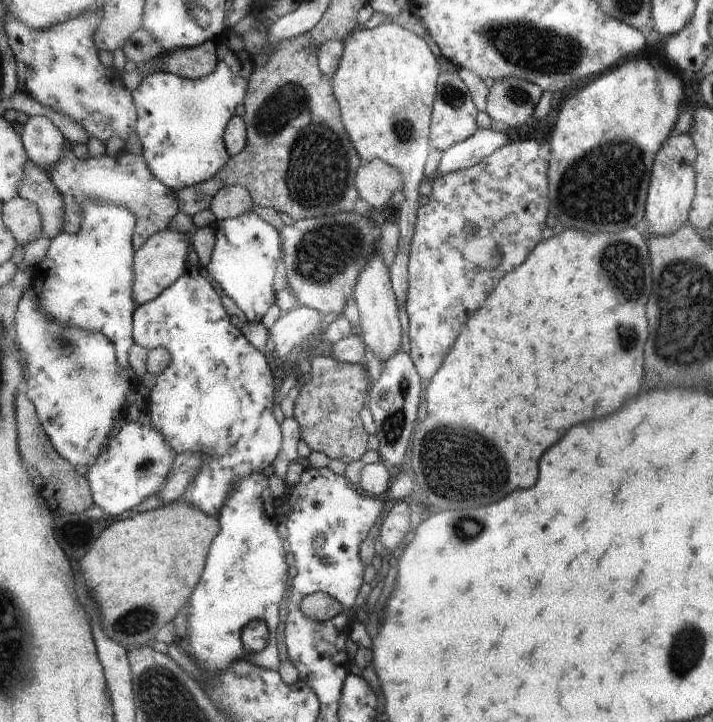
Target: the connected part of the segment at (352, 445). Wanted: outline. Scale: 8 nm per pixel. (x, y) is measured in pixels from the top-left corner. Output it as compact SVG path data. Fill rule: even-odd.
M317 356L309 358L312 370L310 382L303 383L301 394L295 403L295 418L300 424L302 439L313 452L323 452L330 459L341 460L345 465L361 461L370 449L367 428L361 422L361 410L367 404L369 378L363 365L341 363L333 356Z

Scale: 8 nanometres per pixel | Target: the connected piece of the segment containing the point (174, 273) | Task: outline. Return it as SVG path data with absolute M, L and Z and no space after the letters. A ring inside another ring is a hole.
M165 230L151 236L139 250L135 252L135 278L133 278L133 298L138 306L149 304L161 296L169 286L177 283L189 268L187 256L192 245L192 233L182 234L177 230Z

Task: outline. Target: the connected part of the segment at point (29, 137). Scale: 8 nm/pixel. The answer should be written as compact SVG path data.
M29 117L21 136L26 154L45 172L51 172L55 164L63 158L68 138L48 117Z

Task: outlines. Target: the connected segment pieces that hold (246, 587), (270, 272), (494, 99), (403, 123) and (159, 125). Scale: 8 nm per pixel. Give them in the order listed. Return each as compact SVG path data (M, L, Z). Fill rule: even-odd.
M253 472L253 476L247 476L243 478L241 482L237 482L237 486L233 488L229 500L225 502L225 506L221 508L219 516L219 524L221 524L220 535L217 536L215 542L213 542L211 550L209 550L209 558L207 559L207 566L205 566L205 572L203 572L203 578L199 586L197 586L196 591L193 592L192 598L189 599L189 652L197 658L199 664L203 664L209 672L215 672L215 674L223 674L225 670L231 668L231 662L239 658L246 658L252 661L257 661L257 663L263 668L269 668L269 670L278 670L281 666L281 660L279 660L279 648L277 648L277 632L279 632L279 622L284 622L284 620L279 620L279 618L284 618L284 614L279 614L279 612L284 612L281 608L281 602L285 600L285 592L289 588L289 566L285 562L285 546L283 546L283 540L277 532L277 512L275 512L275 498L271 494L271 488L269 488L269 478L263 474L263 472ZM251 620L263 620L266 626L269 628L268 643L260 652L249 653L243 648L241 643L241 634L243 634L243 629Z
M253 211L237 218L218 221L217 242L206 269L210 277L243 311L249 323L261 322L271 305L276 304L274 283L277 266L284 261L284 244L280 233Z
M523 78L497 80L490 87L487 113L491 119L505 124L509 129L518 129L533 116L541 96L541 86Z
M395 22L381 24L375 29L358 28L344 41L345 49L339 69L331 78L333 94L340 105L345 130L363 163L376 159L395 166L403 174L401 191L405 199L395 216L400 229L399 254L391 266L393 291L400 305L403 328L402 347L411 352L410 320L407 316L409 292L409 248L415 236L419 210L419 186L426 181L425 164L431 146L432 118L436 104L440 67L429 44Z
M229 29L222 36L231 44L218 44L219 64L211 76L189 80L171 72L155 72L150 81L142 82L132 92L143 157L153 176L173 191L213 178L232 158L225 146L225 132L235 110L245 105L255 62L245 48L245 40L235 30Z

